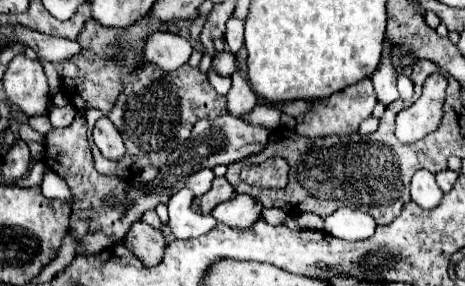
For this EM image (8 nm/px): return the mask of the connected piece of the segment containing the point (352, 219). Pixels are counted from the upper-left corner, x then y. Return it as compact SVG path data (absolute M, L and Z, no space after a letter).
M340 208L328 218L324 218L324 232L340 240L366 240L374 234L376 222L370 214L352 208Z

